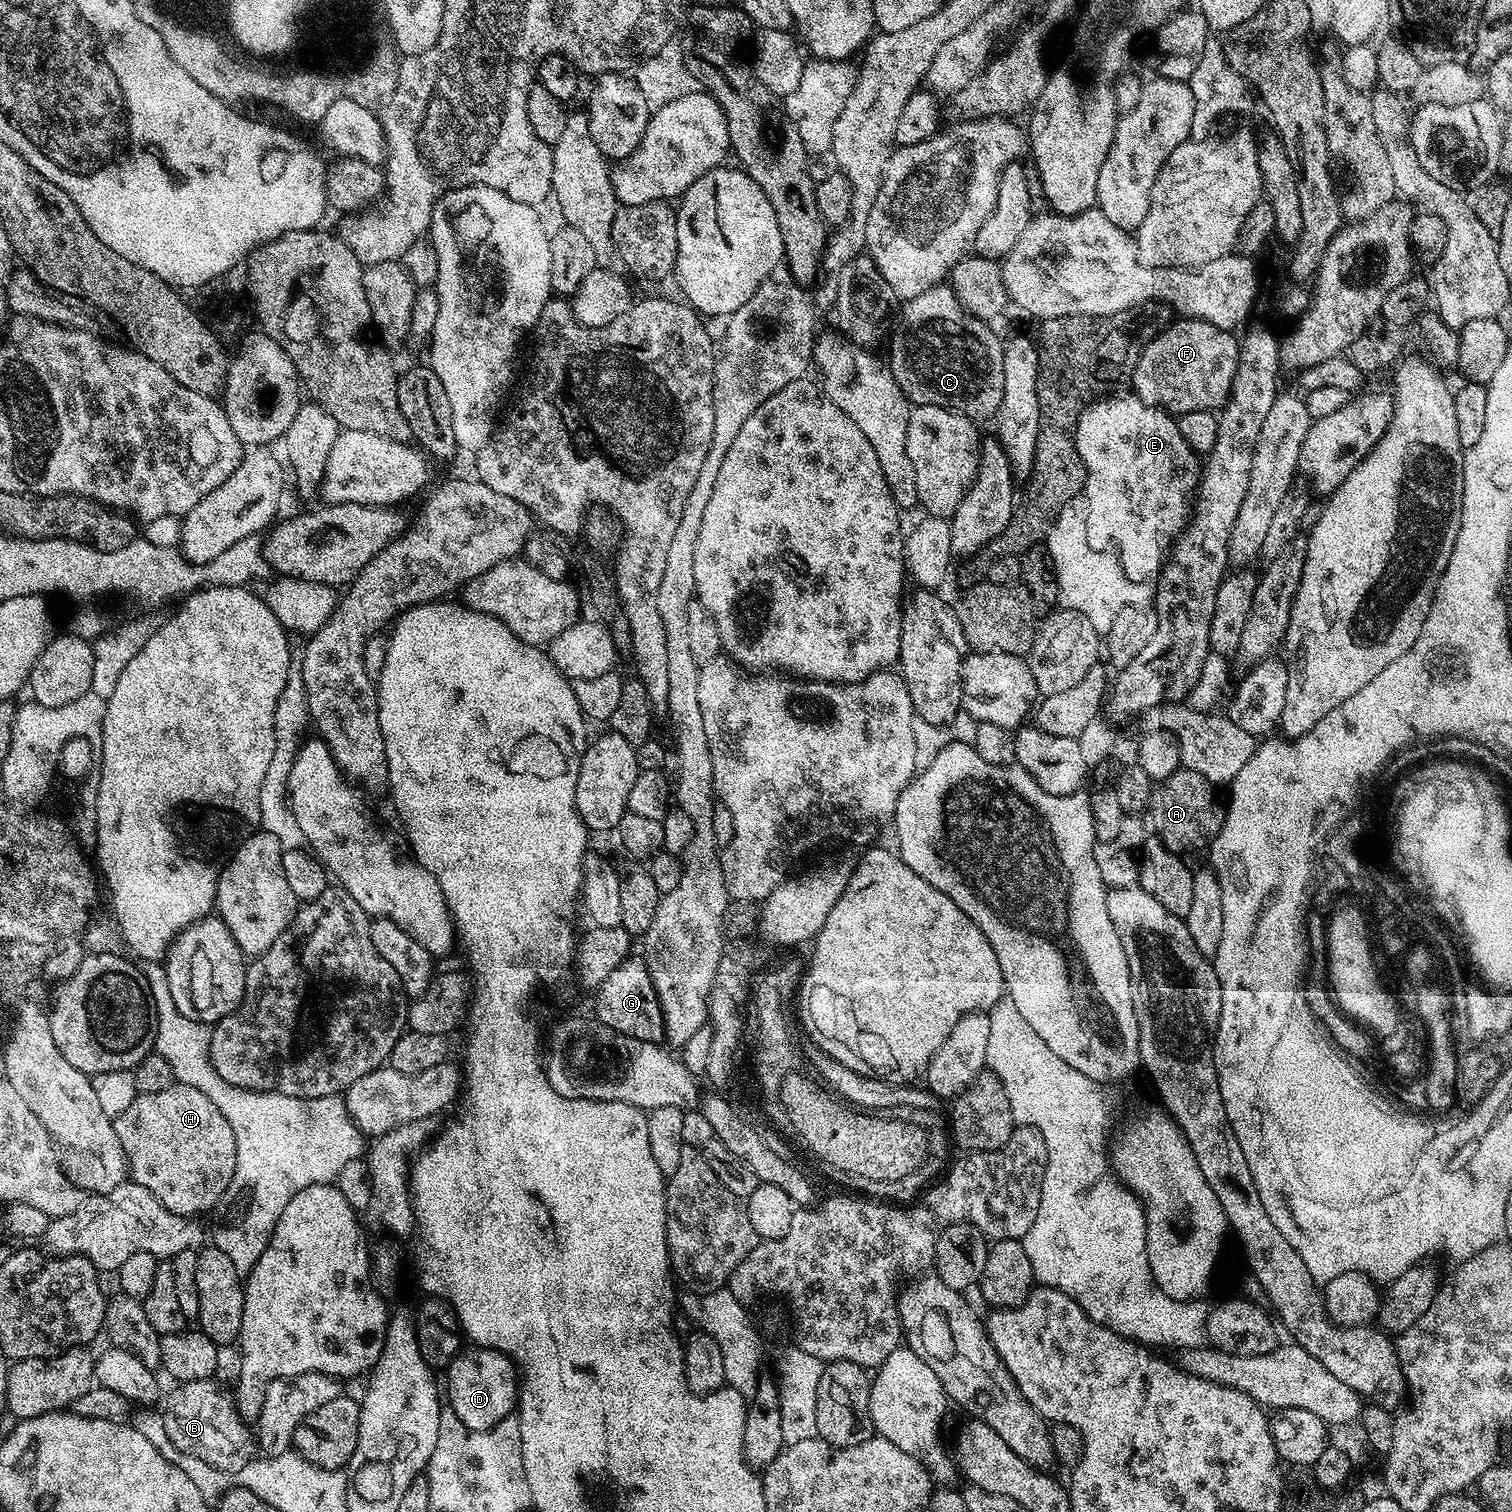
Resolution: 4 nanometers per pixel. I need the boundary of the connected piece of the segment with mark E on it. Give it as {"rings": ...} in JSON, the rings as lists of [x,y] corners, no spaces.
{"rings":[[[1135,394],[1120,395],[1097,398],[1085,408],[1076,424],[1074,451],[1084,464],[1082,503],[1088,523],[1088,541],[1101,550],[1113,548],[1122,570],[1131,580],[1148,582],[1159,577],[1172,543],[1187,525],[1202,464],[1197,452],[1182,438],[1175,415],[1142,402]]]}

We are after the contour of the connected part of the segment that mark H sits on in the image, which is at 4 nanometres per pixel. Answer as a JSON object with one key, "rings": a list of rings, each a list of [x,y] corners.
{"rings":[[[173,1082],[158,1094],[138,1094],[120,1116],[115,1117],[118,1142],[124,1147],[124,1157],[128,1160],[131,1179],[138,1186],[146,1186],[162,1206],[179,1216],[199,1217],[199,1212],[208,1212],[228,1192],[232,1179],[238,1176],[236,1163],[236,1139],[234,1130],[222,1112],[202,1090]]]}

